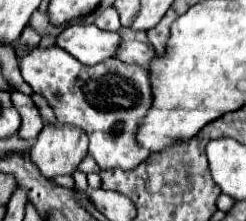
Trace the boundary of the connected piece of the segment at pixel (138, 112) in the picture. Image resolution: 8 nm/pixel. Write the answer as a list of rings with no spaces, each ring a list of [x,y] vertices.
[[[51,46],[45,50],[35,48],[19,62],[19,70],[33,92],[41,94],[49,102],[59,124],[71,124],[87,132],[89,154],[101,170],[131,170],[145,160],[147,152],[139,148],[135,134],[139,120],[147,114],[153,100],[147,68],[125,64],[115,58],[95,66],[85,66],[61,48]]]

